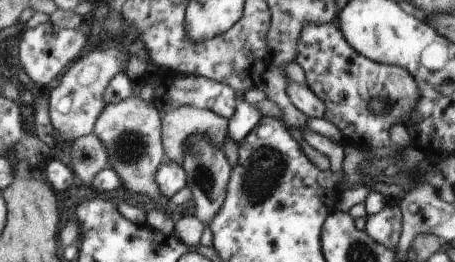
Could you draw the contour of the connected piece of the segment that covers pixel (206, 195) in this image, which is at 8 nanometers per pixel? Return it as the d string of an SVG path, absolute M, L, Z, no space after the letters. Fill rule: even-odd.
M187 136L183 142L183 162L181 162L185 174L187 174L187 188L193 194L193 210L195 218L204 227L211 222L211 218L217 216L221 210L225 189L229 178L230 168L222 148L213 148L207 136Z

